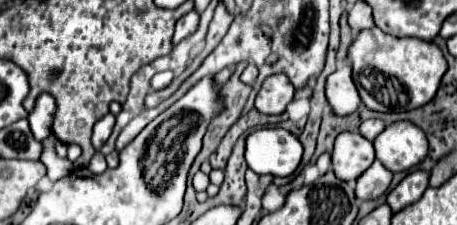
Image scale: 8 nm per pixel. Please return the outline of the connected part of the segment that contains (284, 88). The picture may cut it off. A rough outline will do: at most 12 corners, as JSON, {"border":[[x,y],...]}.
{"border":[[272,75],[256,95],[256,109],[284,113],[294,97],[286,75]]}

